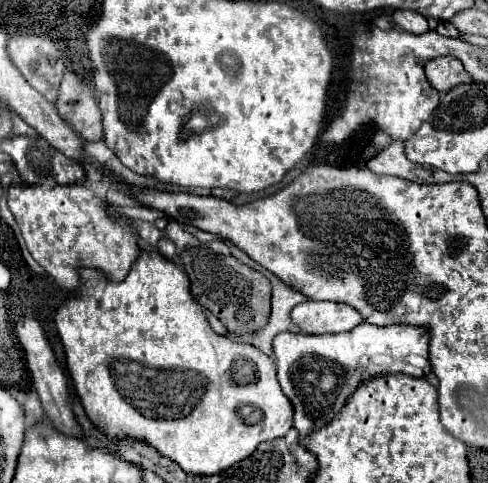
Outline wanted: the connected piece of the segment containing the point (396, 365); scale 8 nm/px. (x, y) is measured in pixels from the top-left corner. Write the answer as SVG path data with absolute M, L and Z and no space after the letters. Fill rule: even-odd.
M362 322L350 332L304 336L296 332L282 332L274 338L274 360L278 368L278 382L282 392L294 406L294 428L300 434L324 426L342 408L342 402L354 392L360 380L372 378L380 372L404 372L410 376L426 376L430 330L426 326L392 324L372 326ZM320 360L320 362L316 362ZM320 364L320 372L318 372Z

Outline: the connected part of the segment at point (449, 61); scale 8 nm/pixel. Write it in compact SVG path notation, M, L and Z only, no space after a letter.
M438 56L426 62L426 78L438 92L446 92L458 84L472 82L470 74L464 70L462 62L454 56Z

